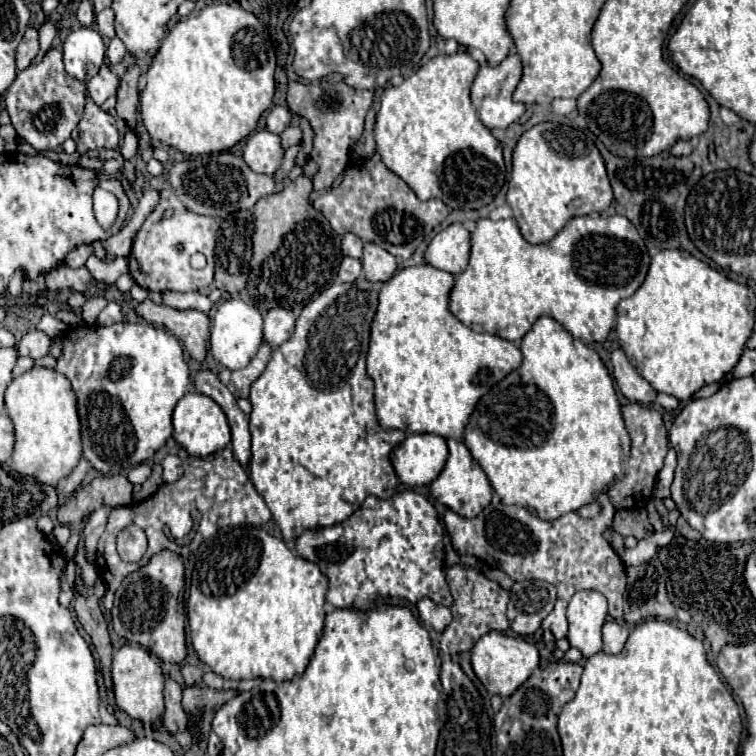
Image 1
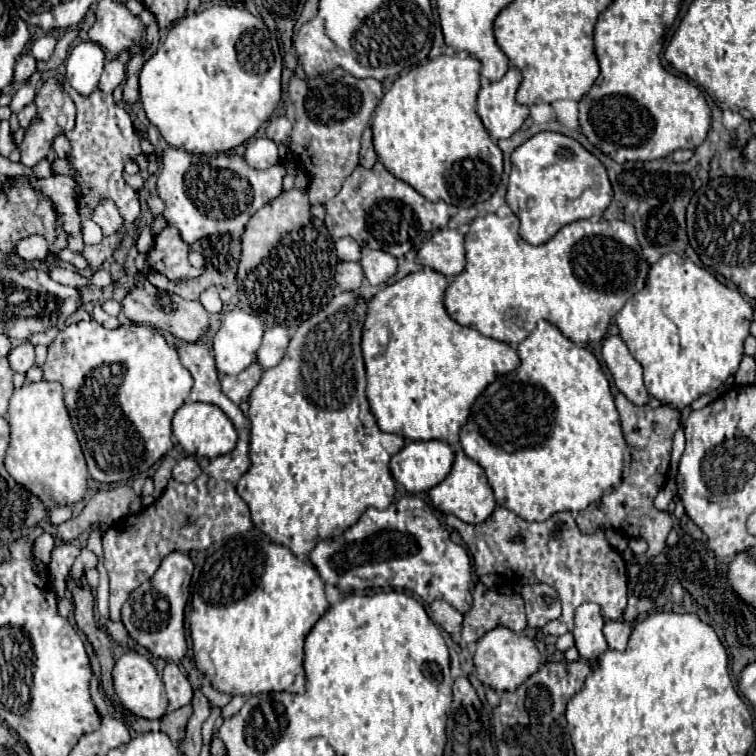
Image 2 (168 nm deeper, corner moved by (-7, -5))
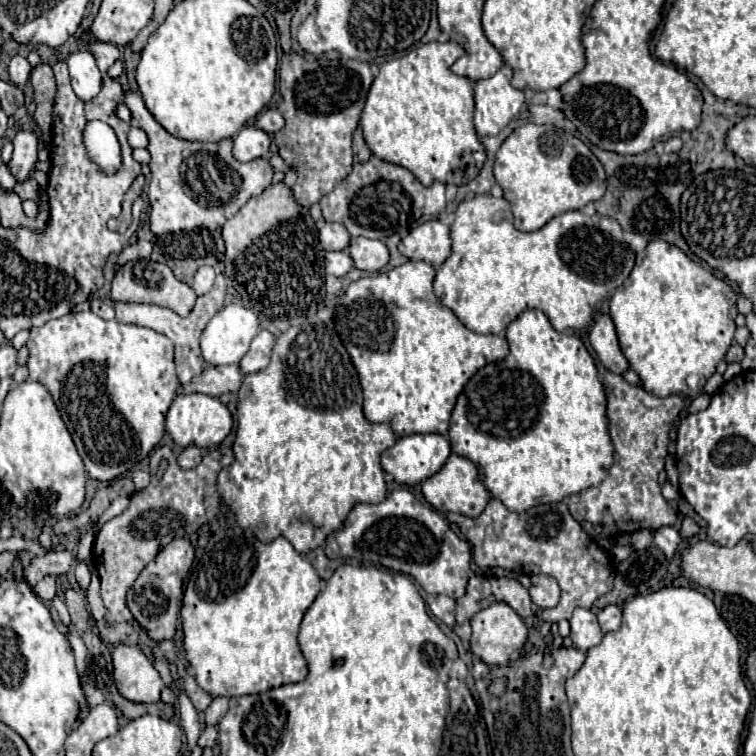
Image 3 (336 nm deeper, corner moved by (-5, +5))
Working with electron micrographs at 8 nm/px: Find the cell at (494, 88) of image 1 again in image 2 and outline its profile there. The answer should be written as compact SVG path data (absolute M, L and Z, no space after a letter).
M510 67L500 81L484 83L478 91L476 111L494 141L508 139L528 117L528 107L516 103L514 99L520 81L522 73L516 67Z

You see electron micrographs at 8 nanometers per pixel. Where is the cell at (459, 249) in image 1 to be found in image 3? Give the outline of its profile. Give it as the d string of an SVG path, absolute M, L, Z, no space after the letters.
M430 219L412 229L398 249L408 259L420 259L438 269L450 257L450 227L440 219Z

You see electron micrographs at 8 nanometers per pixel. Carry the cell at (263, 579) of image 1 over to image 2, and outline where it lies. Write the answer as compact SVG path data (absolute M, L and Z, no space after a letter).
M258 531L230 537L206 555L200 573L194 577L192 609L188 615L194 663L200 673L210 679L212 687L226 695L250 697L272 691L304 693L304 639L326 609L324 581L312 565L292 555L288 547L270 543Z

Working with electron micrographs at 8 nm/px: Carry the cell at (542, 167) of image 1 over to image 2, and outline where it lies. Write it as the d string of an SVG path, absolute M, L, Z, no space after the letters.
M542 131L514 149L508 185L510 187L506 193L506 203L510 195L510 209L520 219L520 237L530 245L546 243L566 223L572 223L578 219L590 219L592 215L602 215L612 201L612 187L610 187L604 165L572 137L552 133L552 131Z

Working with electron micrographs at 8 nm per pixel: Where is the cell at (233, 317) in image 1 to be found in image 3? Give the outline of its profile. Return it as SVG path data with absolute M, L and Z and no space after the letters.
M230 303L224 309L220 309L210 323L206 325L202 337L200 337L200 347L202 347L202 357L210 365L238 365L240 359L246 355L246 349L250 347L250 341L258 335L260 323L258 317L246 309L240 303Z

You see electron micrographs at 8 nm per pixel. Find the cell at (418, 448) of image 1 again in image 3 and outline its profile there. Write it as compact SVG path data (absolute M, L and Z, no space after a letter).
M406 435L382 453L382 469L402 485L416 485L442 469L450 455L444 435Z

